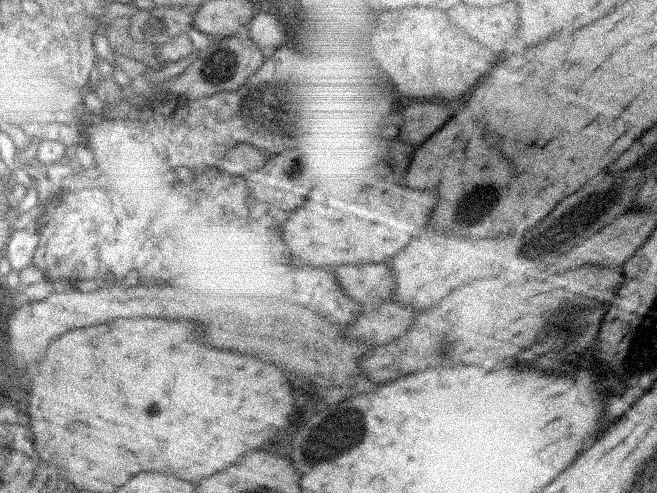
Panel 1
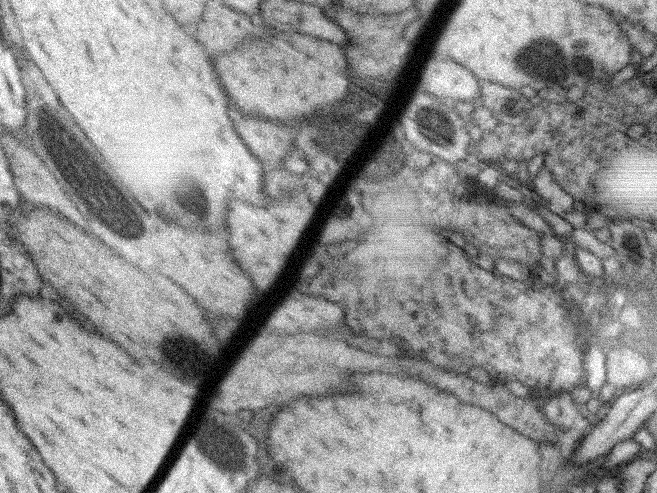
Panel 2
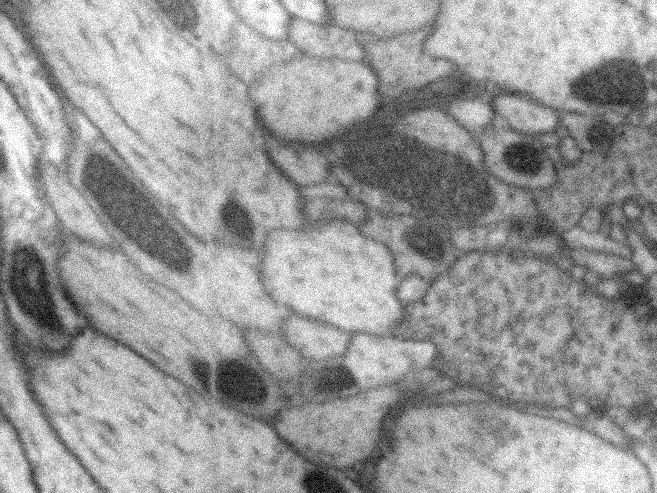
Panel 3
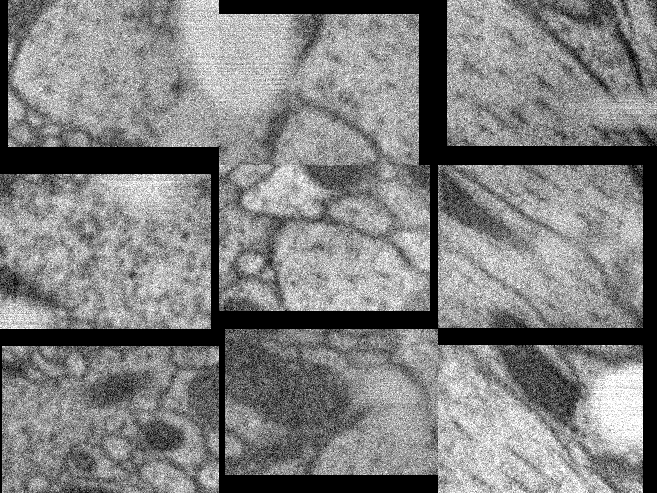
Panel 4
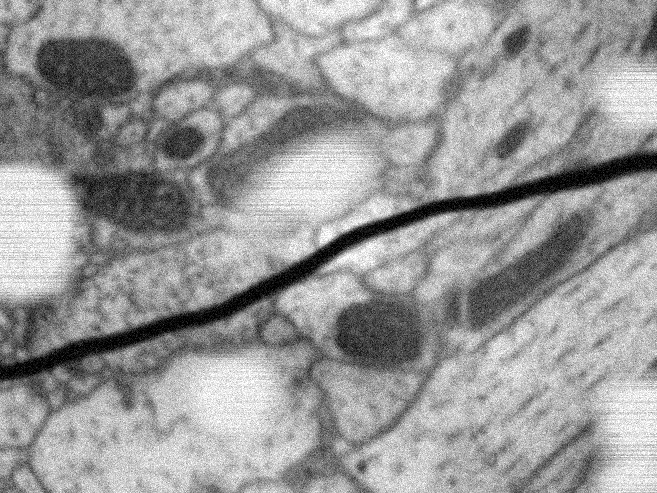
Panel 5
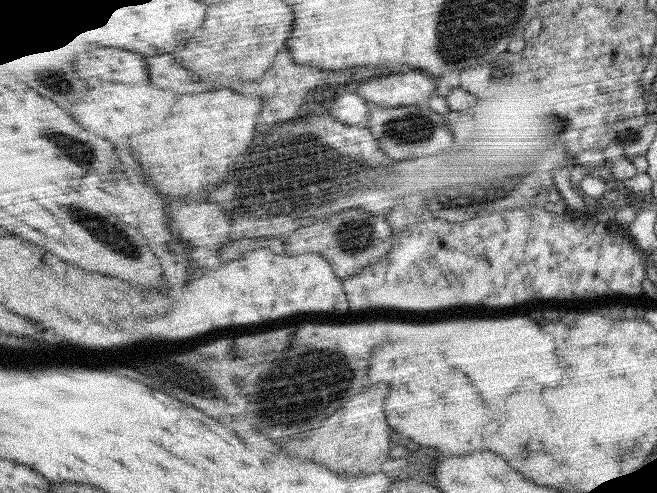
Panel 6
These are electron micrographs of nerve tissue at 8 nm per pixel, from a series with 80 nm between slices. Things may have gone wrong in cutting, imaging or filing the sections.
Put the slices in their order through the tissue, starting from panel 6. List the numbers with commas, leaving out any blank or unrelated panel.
6, 5, 4, 3, 2, 1

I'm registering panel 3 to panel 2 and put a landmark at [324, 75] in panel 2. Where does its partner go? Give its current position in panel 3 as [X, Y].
[363, 99]

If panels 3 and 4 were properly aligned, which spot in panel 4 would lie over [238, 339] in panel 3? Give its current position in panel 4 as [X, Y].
[419, 204]

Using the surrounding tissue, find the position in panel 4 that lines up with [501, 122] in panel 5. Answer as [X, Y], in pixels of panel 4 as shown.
[477, 442]

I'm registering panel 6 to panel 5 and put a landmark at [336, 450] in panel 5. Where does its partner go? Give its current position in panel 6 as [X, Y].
[402, 462]

